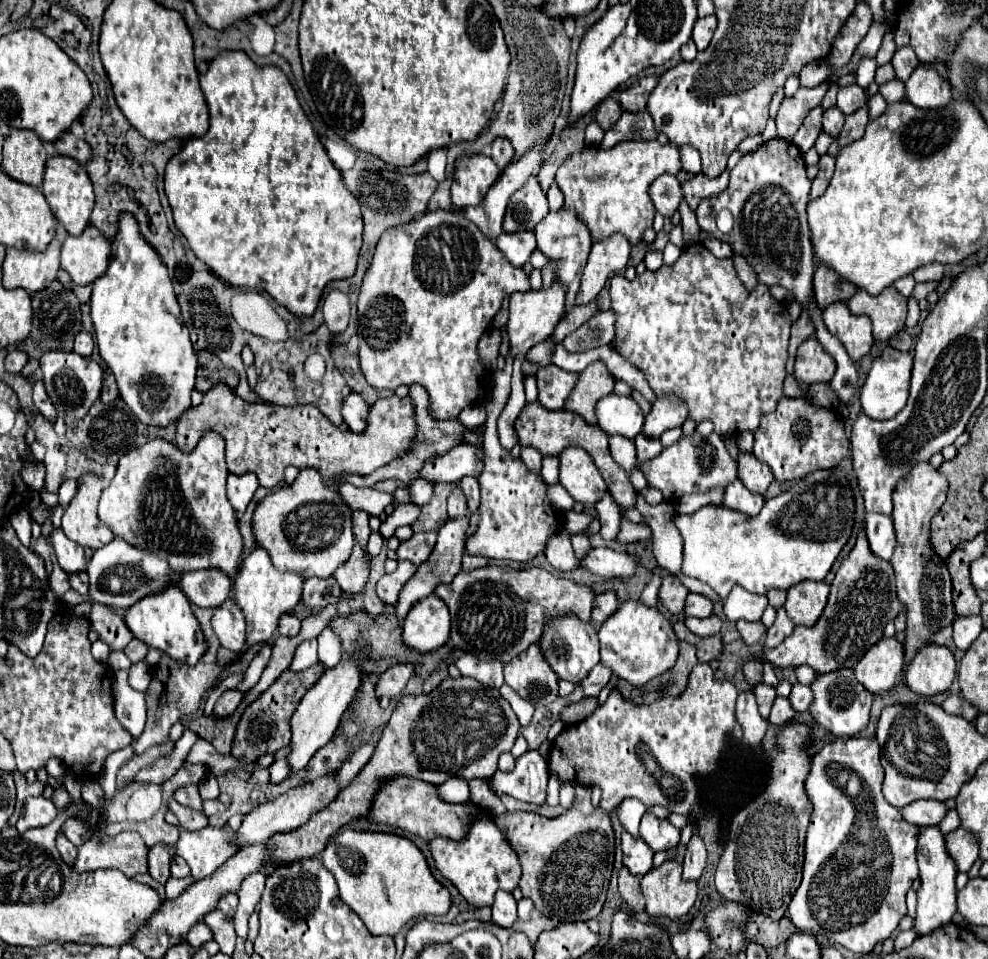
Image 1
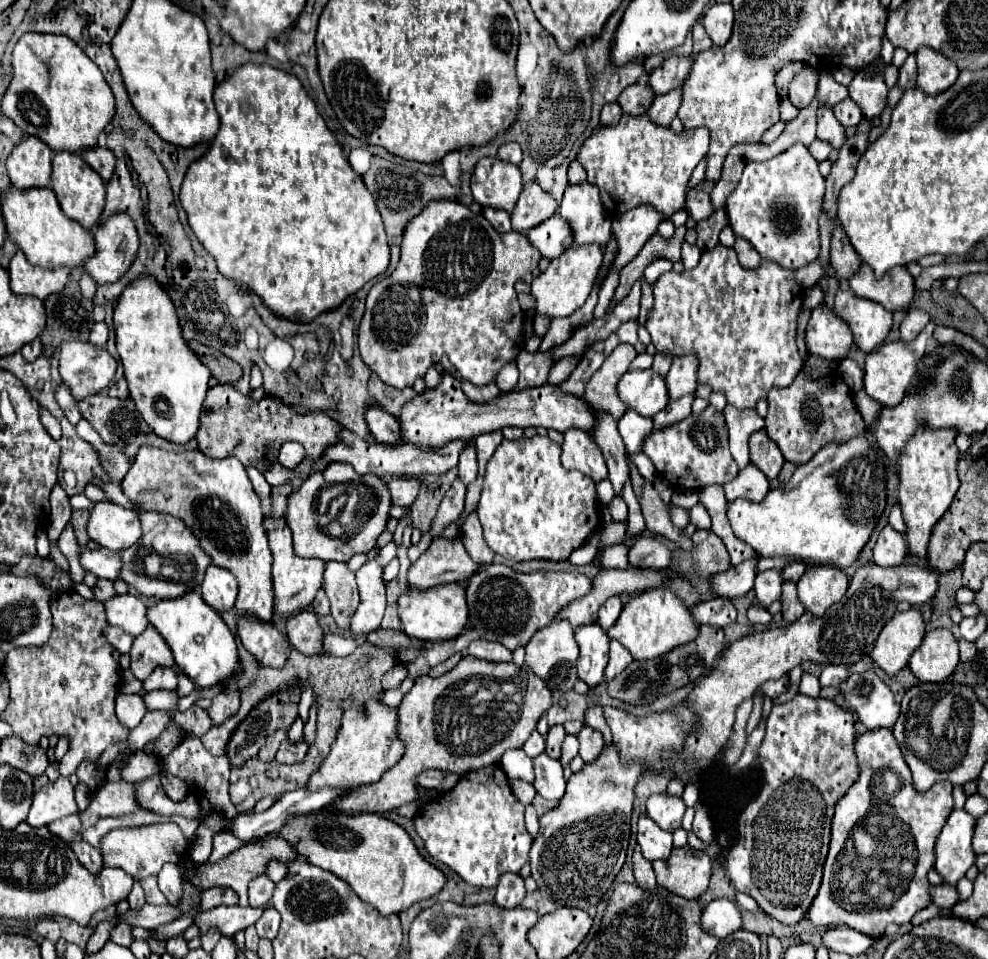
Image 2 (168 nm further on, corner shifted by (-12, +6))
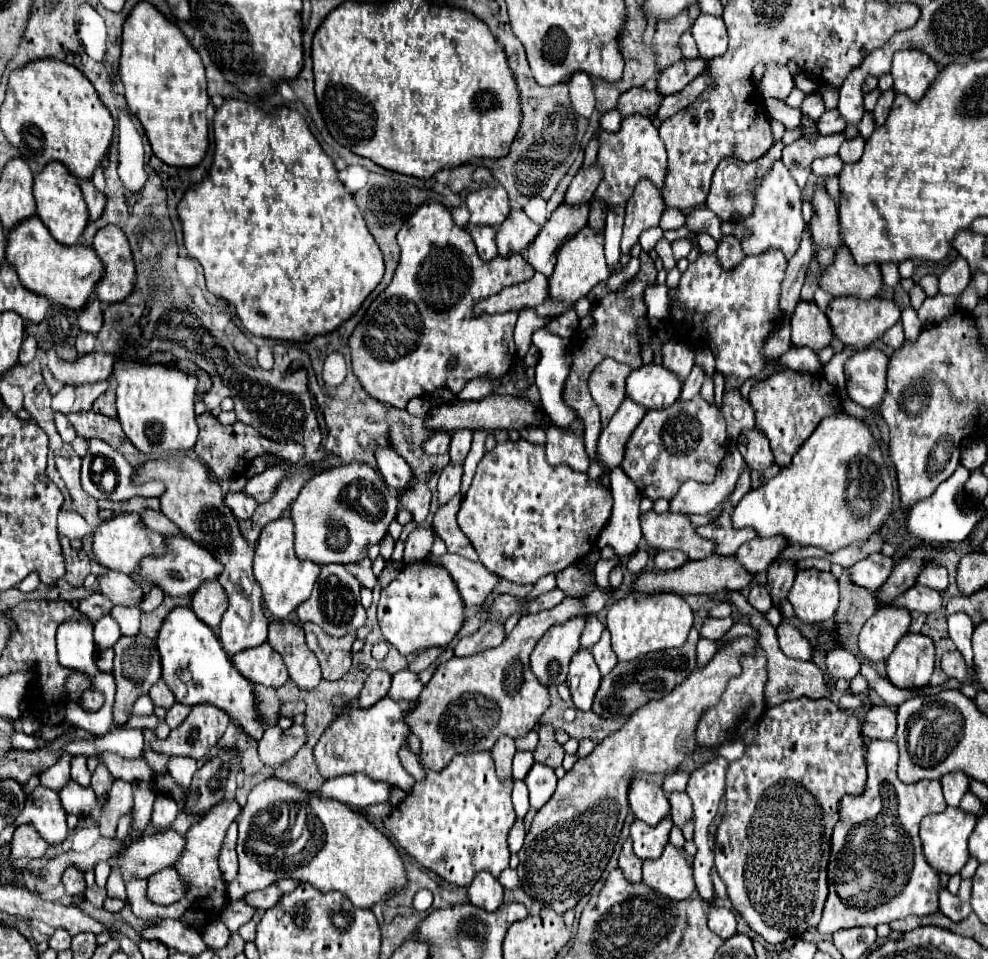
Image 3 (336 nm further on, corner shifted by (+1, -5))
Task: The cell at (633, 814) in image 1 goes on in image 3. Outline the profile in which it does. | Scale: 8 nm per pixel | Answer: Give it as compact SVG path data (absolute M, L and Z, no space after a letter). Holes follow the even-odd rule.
M676 771L672 775L666 775L662 789L664 789L666 795L672 795L674 791L684 791L686 789L686 783L688 783L688 773Z

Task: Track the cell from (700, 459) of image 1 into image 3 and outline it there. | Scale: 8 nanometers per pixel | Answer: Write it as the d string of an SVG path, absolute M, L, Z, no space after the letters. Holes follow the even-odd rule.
M696 395L690 403L674 403L666 409L660 411L648 411L642 423L636 427L634 435L630 437L630 443L626 445L626 455L624 461L620 463L626 475L636 483L642 495L650 499L672 499L678 491L680 485L688 479L700 481L700 483L712 483L716 477L716 469L720 461L726 455L726 423L716 405L708 405L700 395Z

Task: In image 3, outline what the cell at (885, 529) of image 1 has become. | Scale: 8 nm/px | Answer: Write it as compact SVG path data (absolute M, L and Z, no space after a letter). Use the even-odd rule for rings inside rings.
M872 553L866 559L854 563L850 567L850 575L856 585L876 591L890 577L892 567L894 567L892 559L886 559L882 553Z

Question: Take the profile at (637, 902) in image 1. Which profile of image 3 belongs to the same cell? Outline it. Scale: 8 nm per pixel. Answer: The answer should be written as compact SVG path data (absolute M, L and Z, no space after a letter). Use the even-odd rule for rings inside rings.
M630 839L622 845L622 851L620 851L620 871L624 873L624 877L630 881L630 883L640 883L642 881L642 861L634 855L632 851L632 843Z

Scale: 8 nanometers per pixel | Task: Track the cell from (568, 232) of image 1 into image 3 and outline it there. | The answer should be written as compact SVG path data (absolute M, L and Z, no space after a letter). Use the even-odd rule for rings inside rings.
M594 165L588 169L580 169L574 175L562 203L566 203L566 205L588 203L596 191L596 187L598 187L598 171L594 171Z

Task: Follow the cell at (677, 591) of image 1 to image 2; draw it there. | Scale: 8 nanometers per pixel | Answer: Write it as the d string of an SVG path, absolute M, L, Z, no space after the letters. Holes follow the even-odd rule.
M697 530L691 538L695 542L695 548L691 550L695 562L693 566L695 576L705 576L713 572L719 574L731 566L727 548L713 530Z

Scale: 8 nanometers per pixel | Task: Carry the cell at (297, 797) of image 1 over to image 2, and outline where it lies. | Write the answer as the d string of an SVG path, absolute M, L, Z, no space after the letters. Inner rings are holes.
M369 700L367 704L347 708L341 716L341 726L331 744L331 752L325 758L325 764L311 776L309 788L357 788L379 780L387 768L393 768L399 762L403 752L403 744L399 744L399 736L395 736L397 724L397 708L389 708L381 700Z

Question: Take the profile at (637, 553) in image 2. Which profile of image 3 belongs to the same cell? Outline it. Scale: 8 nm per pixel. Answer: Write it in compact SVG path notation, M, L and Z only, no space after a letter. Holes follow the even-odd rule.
M658 551L654 557L654 567L658 571L670 571L670 569L678 569L686 563L686 555L682 555L682 551Z

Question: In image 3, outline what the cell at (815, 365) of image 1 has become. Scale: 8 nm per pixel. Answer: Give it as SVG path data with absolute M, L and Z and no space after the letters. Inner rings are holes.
M800 301L792 313L792 343L820 353L832 341L832 327L816 303Z

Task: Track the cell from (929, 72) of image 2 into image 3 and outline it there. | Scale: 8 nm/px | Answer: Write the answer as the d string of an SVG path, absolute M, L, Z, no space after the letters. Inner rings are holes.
M898 51L892 61L892 77L896 93L918 101L926 95L938 75L938 65L920 51Z

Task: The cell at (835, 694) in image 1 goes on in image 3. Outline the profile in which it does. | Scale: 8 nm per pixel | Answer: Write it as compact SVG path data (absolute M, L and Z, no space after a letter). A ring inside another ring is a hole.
M872 705L862 721L862 737L872 739L892 739L896 731L896 711L886 705Z

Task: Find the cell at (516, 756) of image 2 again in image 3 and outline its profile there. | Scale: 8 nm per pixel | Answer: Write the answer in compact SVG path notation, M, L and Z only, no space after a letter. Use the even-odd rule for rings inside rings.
M514 779L514 791L512 791L512 803L516 809L516 815L522 819L528 811L528 791L526 791L526 783L520 779Z

